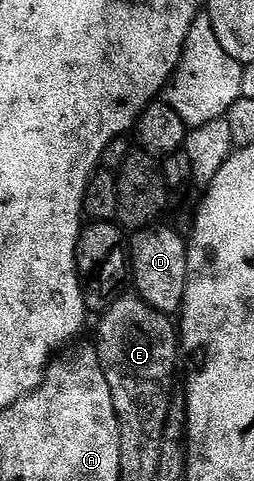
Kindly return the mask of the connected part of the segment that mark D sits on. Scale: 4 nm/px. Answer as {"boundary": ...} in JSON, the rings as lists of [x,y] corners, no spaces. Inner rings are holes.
{"boundary":[[[144,228],[129,242],[129,278],[135,281],[134,293],[154,310],[175,316],[182,311],[187,287],[187,242],[175,230]]]}

